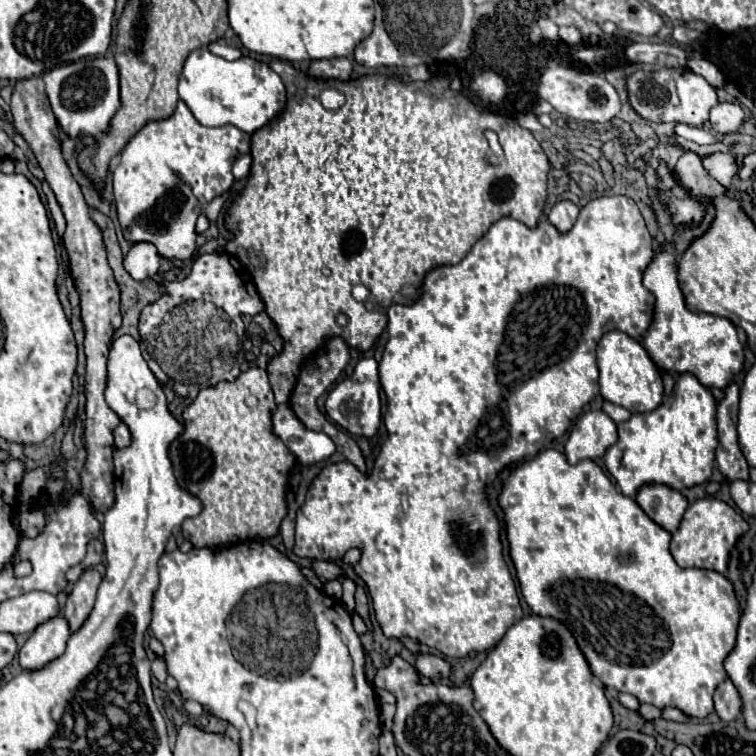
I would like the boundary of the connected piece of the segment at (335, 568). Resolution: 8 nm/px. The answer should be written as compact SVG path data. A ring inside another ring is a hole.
M312 560L312 570L316 576L324 580L338 580L342 578L342 568L336 562L324 562L324 560Z

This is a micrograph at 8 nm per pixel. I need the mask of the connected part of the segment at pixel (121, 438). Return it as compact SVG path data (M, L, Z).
M120 424L120 426L114 430L114 444L116 444L116 448L130 446L130 442L132 442L132 438L130 438L130 430L128 430L128 426Z

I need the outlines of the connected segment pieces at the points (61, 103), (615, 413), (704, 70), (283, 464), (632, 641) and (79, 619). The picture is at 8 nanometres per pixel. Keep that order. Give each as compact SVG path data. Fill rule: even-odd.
M98 56L68 62L44 74L46 96L50 100L52 112L60 128L70 138L80 136L100 136L110 126L112 116L120 108L120 90L118 90L118 68L114 58Z
M604 402L604 406L602 406L602 410L616 422L616 424L620 424L620 422L626 422L628 418L630 418L630 412L626 410L626 408L622 408L622 406L616 406L616 404L612 404L612 402Z
M690 60L688 62L688 68L694 72L694 74L700 74L704 76L714 88L722 88L726 84L726 78L722 74L722 70L710 62L710 60Z
M252 366L234 382L218 382L212 388L200 390L196 400L184 408L184 432L170 444L168 456L180 488L202 502L202 512L184 520L184 538L194 548L220 548L246 540L268 540L278 534L280 522L286 516L286 482L294 468L294 456L272 430L272 412L276 408L274 394L266 370ZM254 398L254 404L248 400Z
M548 448L546 452L542 450L538 456L524 460L516 470L512 468L508 478L502 484L500 492L500 506L504 512L504 522L506 522L506 536L510 544L510 558L516 566L516 578L520 582L520 592L530 606L534 614L556 618L558 622L564 622L572 636L576 638L580 652L588 660L592 674L602 680L604 686L616 688L618 692L628 692L636 696L640 702L652 704L656 708L678 708L684 716L708 716L714 710L712 704L712 694L720 682L726 680L726 670L724 670L724 658L728 652L734 648L736 642L736 630L740 622L740 608L738 600L734 594L734 588L730 580L726 580L722 574L712 572L712 570L700 570L700 568L680 568L672 554L670 554L670 536L668 532L652 522L646 512L636 504L634 498L624 496L622 492L616 490L616 486L610 482L610 478L602 472L598 464L592 460L582 460L576 466L568 464L564 454Z
M86 570L80 580L74 584L72 594L68 596L66 608L62 612L62 616L68 622L70 632L76 632L88 618L88 614L92 612L94 600L96 600L96 592L100 586L100 574L96 570Z

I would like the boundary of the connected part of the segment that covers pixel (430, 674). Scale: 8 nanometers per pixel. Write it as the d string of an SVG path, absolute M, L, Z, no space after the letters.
M416 652L414 658L416 658L416 662L414 662L416 670L418 670L422 676L430 678L430 680L438 680L438 678L442 678L442 676L448 678L448 676L452 674L450 664L448 664L446 660L442 660L440 656L424 654L424 652Z

